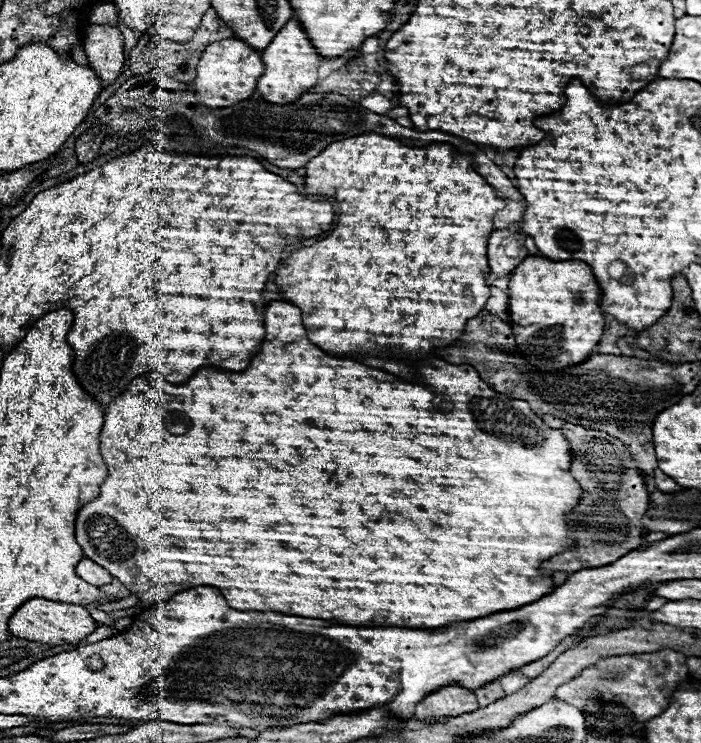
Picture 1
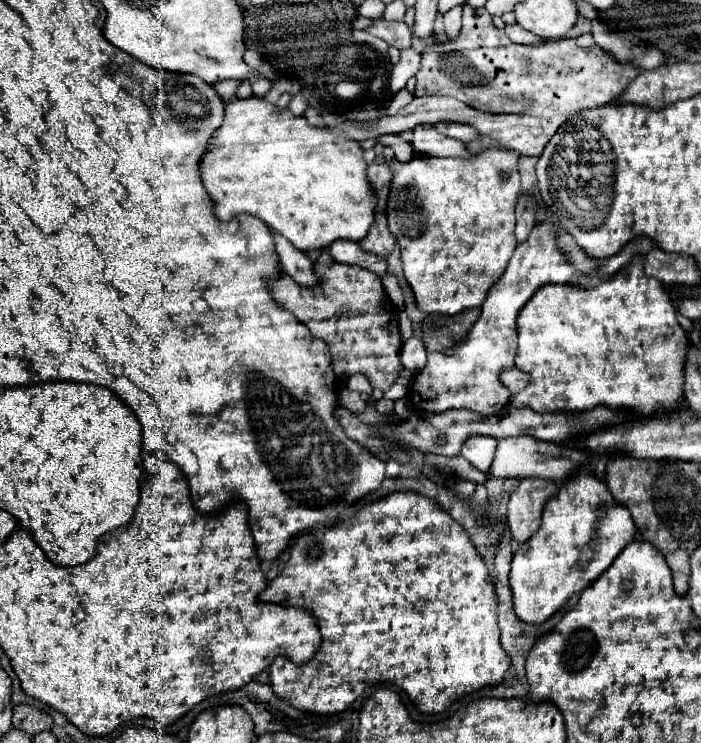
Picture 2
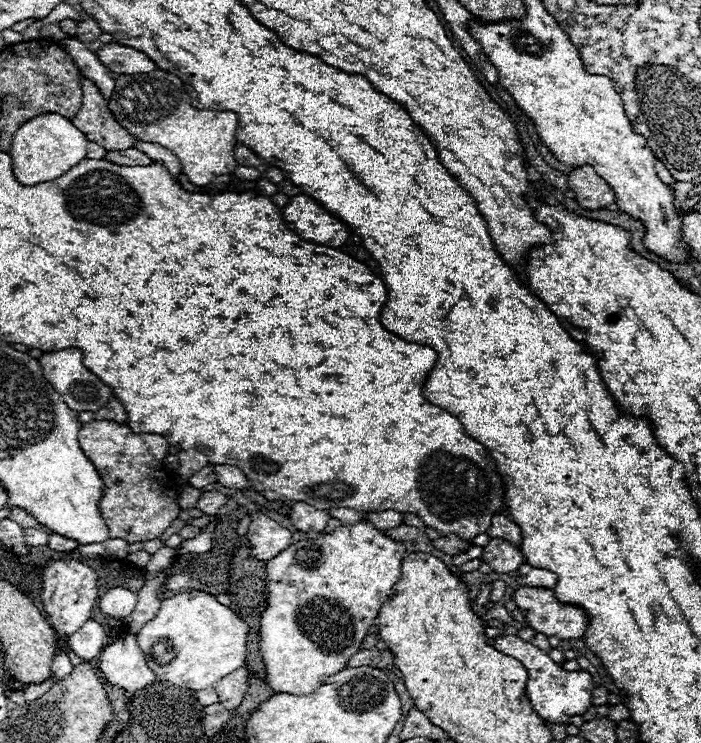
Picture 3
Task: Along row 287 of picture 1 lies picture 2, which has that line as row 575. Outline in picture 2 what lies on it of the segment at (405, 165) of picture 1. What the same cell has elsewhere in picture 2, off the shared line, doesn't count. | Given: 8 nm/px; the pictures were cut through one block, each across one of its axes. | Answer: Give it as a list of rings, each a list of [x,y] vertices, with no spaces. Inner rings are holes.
[[[412,490],[392,492],[384,498],[378,498],[370,504],[360,506],[356,510],[352,522],[340,522],[336,526],[314,528],[306,534],[300,534],[290,548],[290,556],[288,556],[286,564],[282,566],[282,572],[268,584],[268,588],[264,592],[260,592],[260,600],[262,602],[272,602],[272,604],[284,604],[284,606],[304,606],[304,608],[312,610],[314,616],[318,618],[318,626],[320,626],[320,634],[322,634],[322,646],[314,654],[314,658],[310,658],[304,664],[294,664],[289,659],[278,656],[270,664],[270,686],[272,686],[272,690],[280,698],[288,700],[292,706],[296,706],[300,710],[308,710],[308,712],[316,712],[316,714],[338,714],[338,712],[344,712],[346,708],[350,708],[350,704],[356,700],[356,696],[354,696],[354,686],[356,684],[360,684],[360,682],[368,682],[368,684],[394,682],[394,684],[398,684],[400,688],[406,690],[406,694],[418,706],[420,712],[434,714],[434,712],[446,710],[454,700],[458,700],[464,694],[480,690],[482,686],[500,684],[506,670],[510,668],[510,658],[504,652],[504,648],[500,646],[500,628],[498,628],[498,622],[496,622],[498,602],[496,602],[494,584],[492,584],[490,572],[488,572],[480,552],[470,542],[468,532],[466,532],[464,526],[460,526],[432,498],[428,498],[424,494],[418,494],[418,492],[412,492]]]

